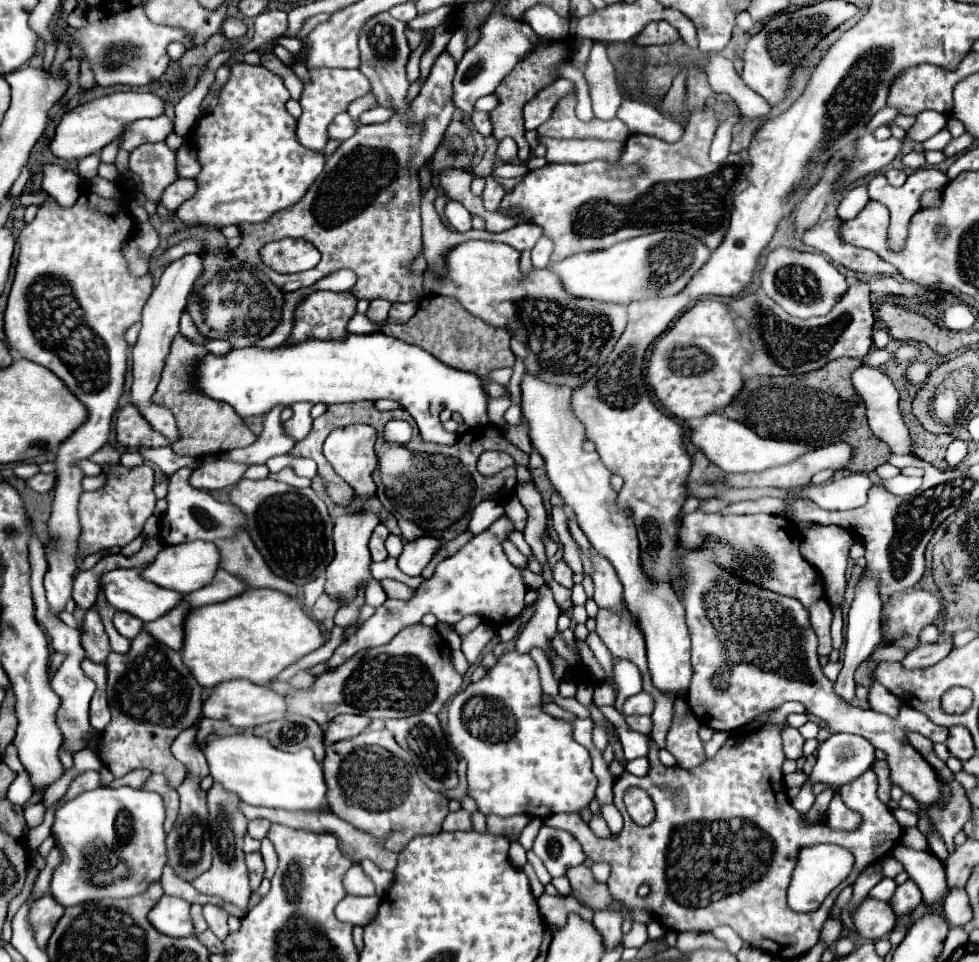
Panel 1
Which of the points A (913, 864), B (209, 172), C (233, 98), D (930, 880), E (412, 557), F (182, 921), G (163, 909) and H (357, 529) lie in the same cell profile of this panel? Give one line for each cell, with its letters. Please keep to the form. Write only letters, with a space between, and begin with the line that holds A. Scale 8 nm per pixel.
A D
B C
E
F G
H

